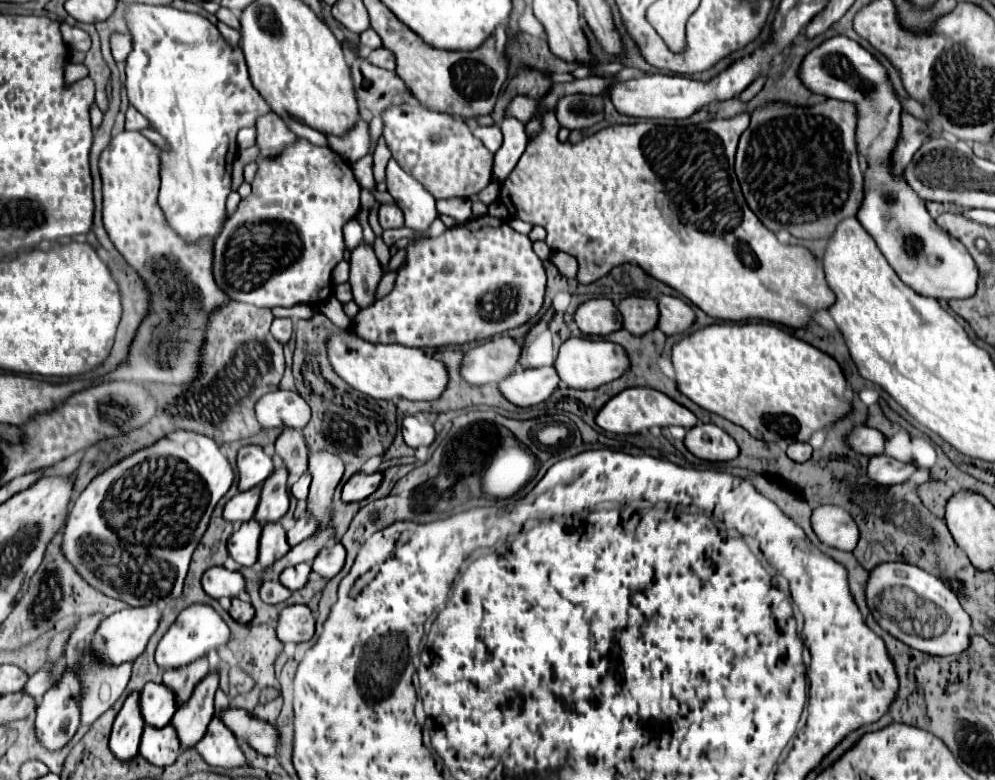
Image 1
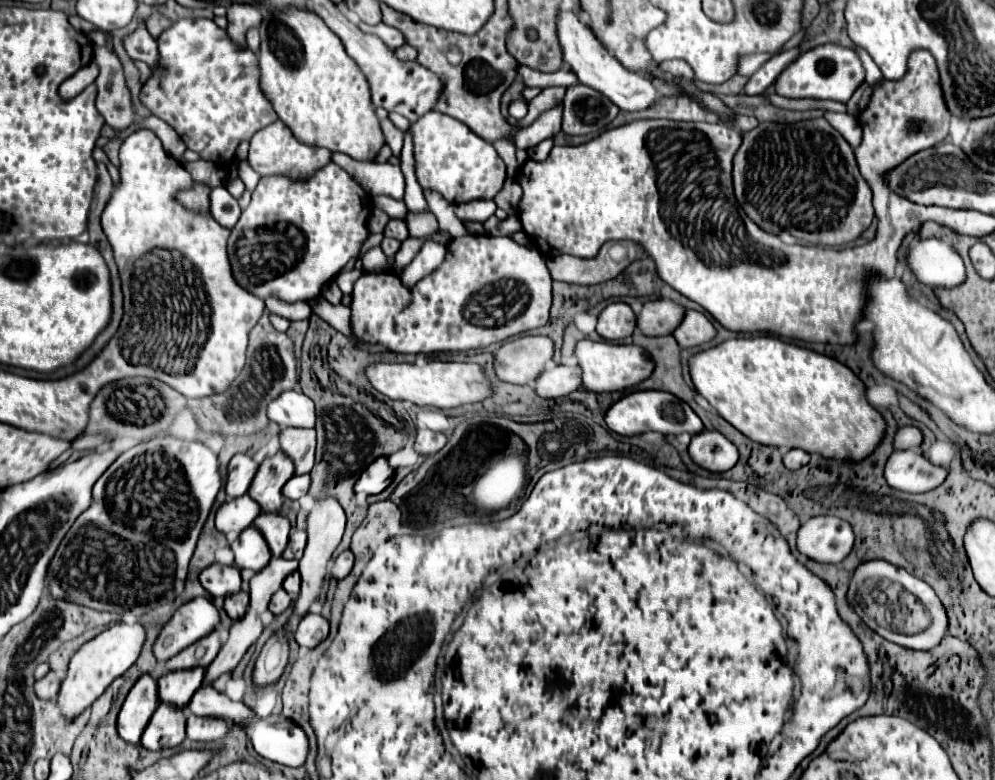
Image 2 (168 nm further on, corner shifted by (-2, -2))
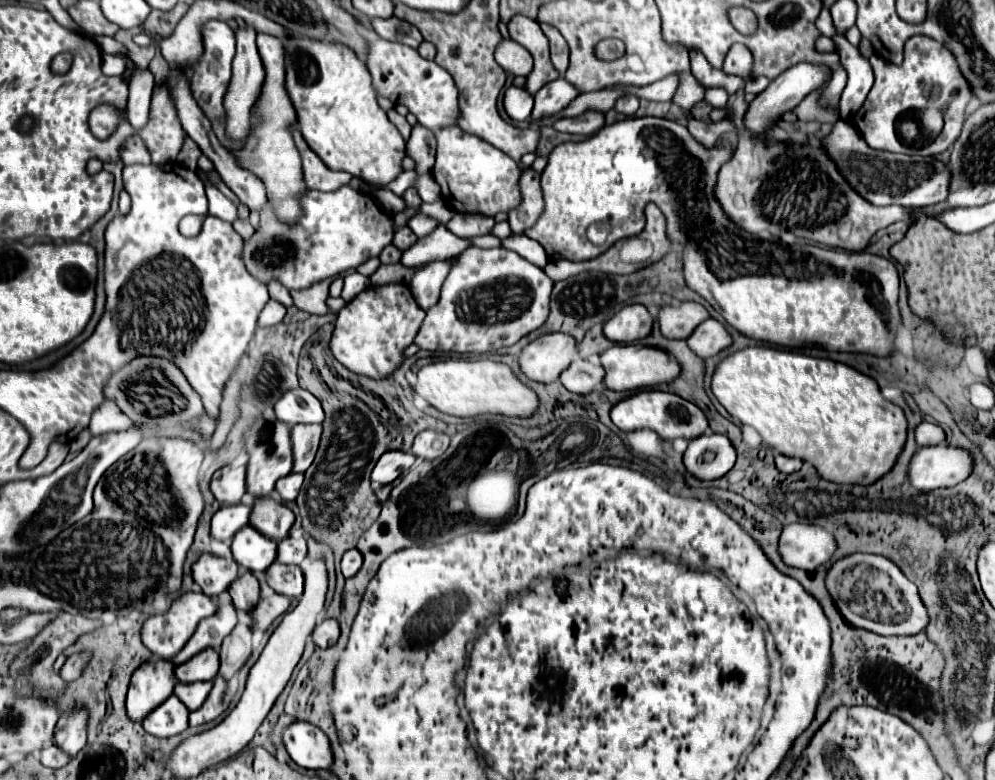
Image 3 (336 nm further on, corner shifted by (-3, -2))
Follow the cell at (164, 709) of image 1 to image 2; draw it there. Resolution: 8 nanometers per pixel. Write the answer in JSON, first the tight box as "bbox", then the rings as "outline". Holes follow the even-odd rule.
{"bbox":[158,668,206,708],"outline":[[[188,668],[188,670],[178,670],[178,672],[168,672],[158,680],[158,694],[162,702],[174,702],[174,706],[184,708],[194,692],[202,686],[204,682],[206,668]]]}

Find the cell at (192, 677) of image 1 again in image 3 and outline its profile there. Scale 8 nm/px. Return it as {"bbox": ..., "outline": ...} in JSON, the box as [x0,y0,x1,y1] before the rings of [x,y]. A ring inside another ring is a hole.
{"bbox":[171,604,237,666],"outline":[[[233,604],[219,606],[211,618],[199,622],[195,636],[191,636],[191,640],[183,646],[183,650],[177,656],[171,658],[171,662],[179,666],[207,648],[219,650],[223,638],[235,628],[235,624],[237,624],[237,610],[233,608]]]}

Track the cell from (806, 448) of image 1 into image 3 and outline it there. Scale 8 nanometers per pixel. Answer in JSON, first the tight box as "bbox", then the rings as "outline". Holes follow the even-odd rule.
{"bbox":[775,454,803,474],"outline":[[[777,454],[777,456],[775,456],[775,464],[777,464],[777,468],[779,468],[781,472],[791,474],[791,472],[801,470],[803,460],[799,460],[799,458],[789,458],[789,456],[783,456],[783,454]]]}

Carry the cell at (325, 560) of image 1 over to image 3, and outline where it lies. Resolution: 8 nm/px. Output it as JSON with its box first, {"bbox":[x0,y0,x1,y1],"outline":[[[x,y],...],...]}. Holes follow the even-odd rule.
{"bbox":[341,548,363,578],"outline":[[[353,548],[353,550],[347,550],[343,554],[343,560],[341,560],[341,572],[345,578],[351,578],[357,574],[357,570],[361,568],[361,562],[363,562],[363,556]]]}

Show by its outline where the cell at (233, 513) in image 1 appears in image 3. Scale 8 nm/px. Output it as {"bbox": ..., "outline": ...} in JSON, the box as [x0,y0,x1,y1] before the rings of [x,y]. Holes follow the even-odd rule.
{"bbox":[211,504,251,542],"outline":[[[235,504],[235,506],[221,506],[213,520],[211,520],[211,536],[221,542],[231,542],[233,536],[249,524],[251,506]]]}

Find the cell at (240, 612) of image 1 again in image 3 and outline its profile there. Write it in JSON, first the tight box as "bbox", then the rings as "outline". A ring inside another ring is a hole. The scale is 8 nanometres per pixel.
{"bbox":[229,572,259,612],"outline":[[[245,572],[229,586],[229,594],[237,610],[251,612],[259,602],[259,582],[251,572]]]}

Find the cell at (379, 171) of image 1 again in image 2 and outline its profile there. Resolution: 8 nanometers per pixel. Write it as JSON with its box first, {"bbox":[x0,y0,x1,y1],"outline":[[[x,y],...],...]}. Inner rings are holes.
{"bbox":[382,118,404,156],"outline":[[[390,118],[382,120],[382,132],[386,136],[386,144],[392,148],[394,156],[400,156],[400,150],[402,150],[402,140],[404,140],[404,132],[400,128],[396,128]]]}

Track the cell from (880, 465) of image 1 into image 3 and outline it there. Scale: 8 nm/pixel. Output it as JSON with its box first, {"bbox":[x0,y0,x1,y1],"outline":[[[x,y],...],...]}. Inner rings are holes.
{"bbox":[907,446,971,490],"outline":[[[925,446],[919,448],[907,468],[907,478],[917,490],[937,490],[963,482],[969,476],[971,454],[963,448]]]}

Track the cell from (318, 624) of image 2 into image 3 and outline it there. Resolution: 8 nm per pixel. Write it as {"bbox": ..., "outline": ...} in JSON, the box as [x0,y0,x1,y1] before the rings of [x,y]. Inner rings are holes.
{"bbox":[311,620,339,648],"outline":[[[323,620],[315,626],[313,634],[311,634],[315,646],[319,648],[327,648],[327,646],[333,646],[339,638],[339,624],[337,620]]]}

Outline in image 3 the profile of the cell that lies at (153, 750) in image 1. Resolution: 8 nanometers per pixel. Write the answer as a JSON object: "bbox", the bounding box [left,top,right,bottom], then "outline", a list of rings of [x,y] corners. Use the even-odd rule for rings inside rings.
{"bbox":[143,694,189,738],"outline":[[[171,694],[143,720],[143,728],[155,738],[171,738],[187,730],[187,716],[189,710],[185,708],[185,704],[175,694]]]}

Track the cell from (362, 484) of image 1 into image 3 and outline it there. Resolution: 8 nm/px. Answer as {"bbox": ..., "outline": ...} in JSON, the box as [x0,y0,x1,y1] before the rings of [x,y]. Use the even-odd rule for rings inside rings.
{"bbox":[371,450,415,484],"outline":[[[393,450],[393,452],[385,452],[377,466],[373,468],[371,472],[371,482],[377,482],[377,484],[391,484],[395,478],[401,476],[401,472],[405,468],[409,468],[411,464],[415,462],[415,456],[409,454],[409,452],[399,452],[399,450]]]}

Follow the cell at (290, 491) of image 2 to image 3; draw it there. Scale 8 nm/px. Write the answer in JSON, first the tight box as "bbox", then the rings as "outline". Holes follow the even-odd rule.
{"bbox":[275,474,303,502],"outline":[[[291,474],[291,476],[285,476],[283,480],[279,480],[275,490],[281,494],[283,502],[289,502],[289,500],[297,498],[301,484],[303,484],[303,474]]]}

